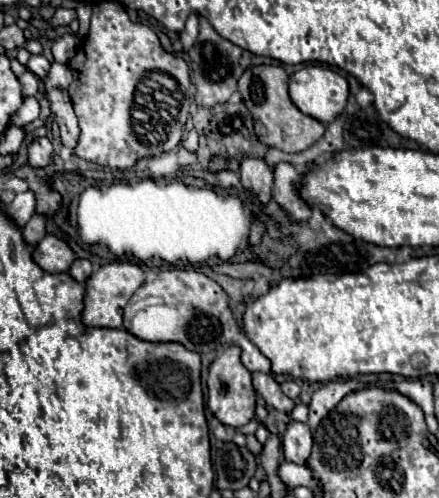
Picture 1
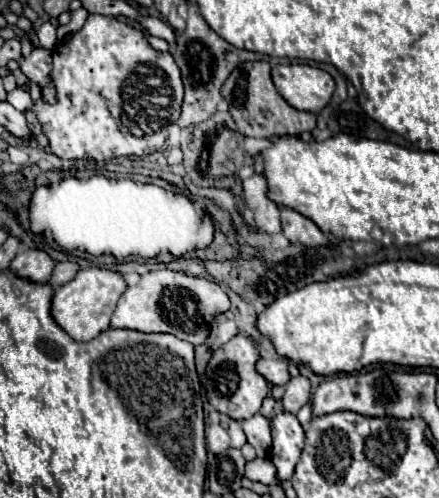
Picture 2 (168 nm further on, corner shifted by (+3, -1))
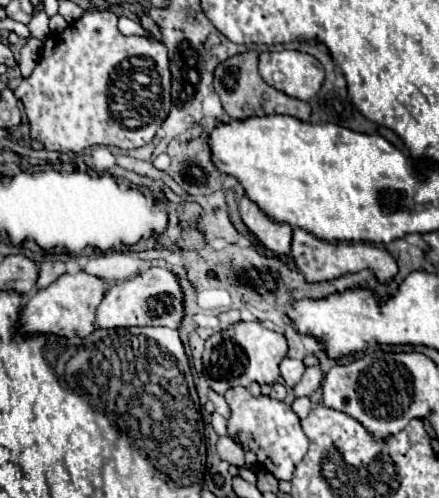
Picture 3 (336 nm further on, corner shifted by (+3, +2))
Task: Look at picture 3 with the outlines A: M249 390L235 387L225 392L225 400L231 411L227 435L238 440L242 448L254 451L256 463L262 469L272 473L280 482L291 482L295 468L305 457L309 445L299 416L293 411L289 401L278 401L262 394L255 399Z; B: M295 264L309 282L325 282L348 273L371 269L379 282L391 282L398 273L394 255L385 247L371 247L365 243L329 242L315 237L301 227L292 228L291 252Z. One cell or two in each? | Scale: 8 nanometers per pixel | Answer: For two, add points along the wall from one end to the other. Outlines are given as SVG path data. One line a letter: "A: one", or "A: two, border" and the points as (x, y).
A: one
B: one

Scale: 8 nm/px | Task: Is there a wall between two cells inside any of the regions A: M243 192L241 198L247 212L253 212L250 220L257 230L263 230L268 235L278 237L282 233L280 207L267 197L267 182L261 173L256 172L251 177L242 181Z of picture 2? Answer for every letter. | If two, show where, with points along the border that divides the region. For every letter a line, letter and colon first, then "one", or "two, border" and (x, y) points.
A: one

